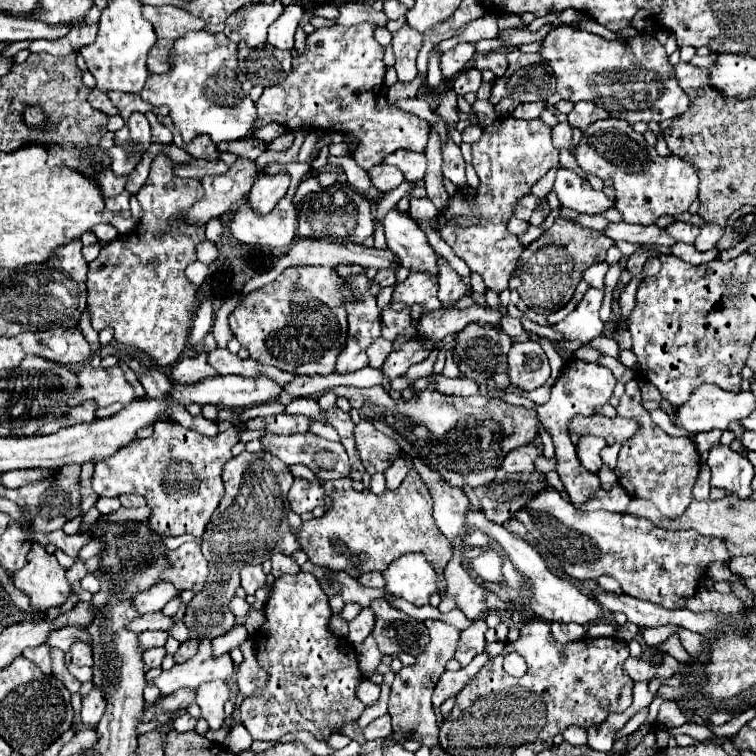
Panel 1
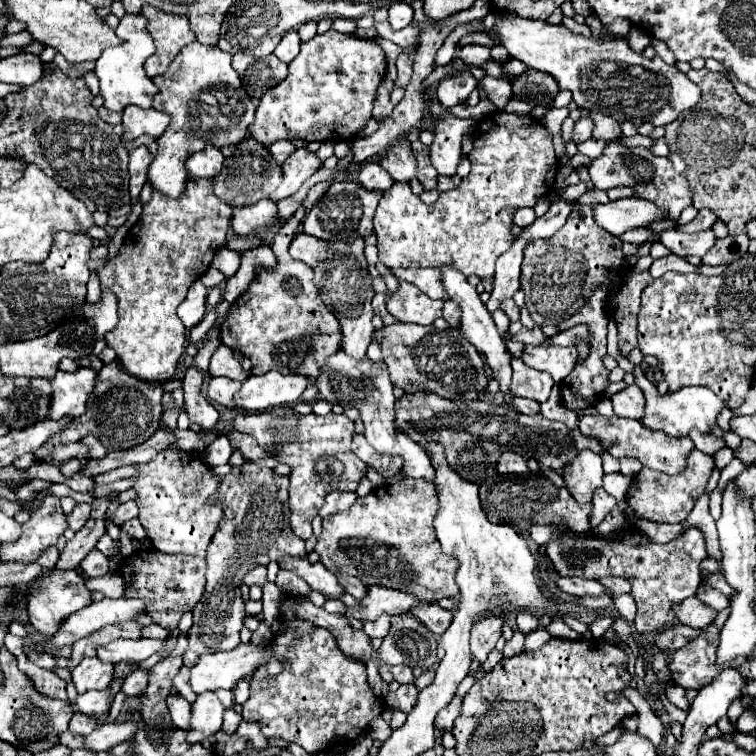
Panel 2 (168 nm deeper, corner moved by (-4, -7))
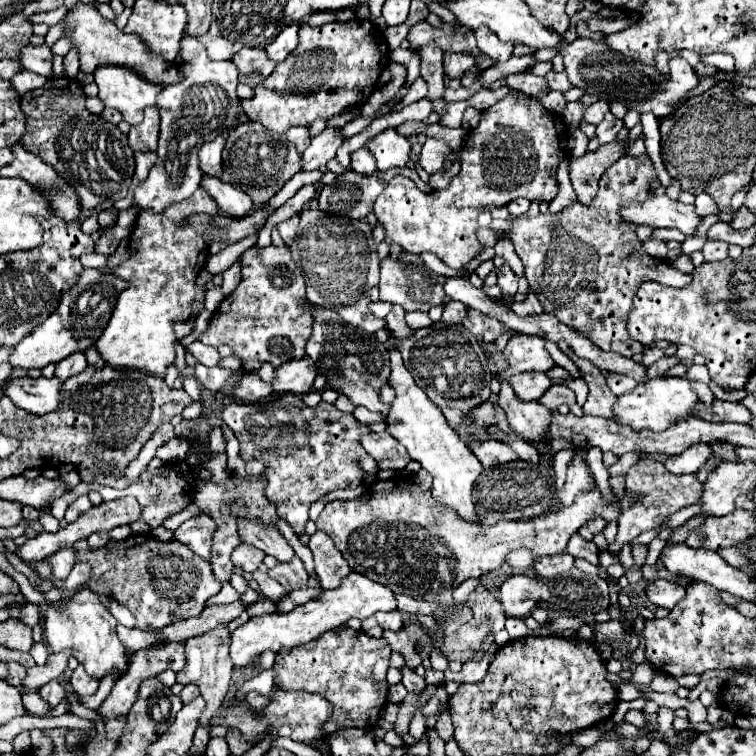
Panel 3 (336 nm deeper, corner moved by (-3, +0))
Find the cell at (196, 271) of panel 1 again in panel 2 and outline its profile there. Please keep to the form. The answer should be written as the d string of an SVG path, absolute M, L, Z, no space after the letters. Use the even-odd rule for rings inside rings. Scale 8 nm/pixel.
M197 279L191 287L189 287L189 293L185 297L185 301L179 305L177 313L179 313L179 319L183 321L187 333L203 319L207 307L205 307L205 299L207 299L207 287Z

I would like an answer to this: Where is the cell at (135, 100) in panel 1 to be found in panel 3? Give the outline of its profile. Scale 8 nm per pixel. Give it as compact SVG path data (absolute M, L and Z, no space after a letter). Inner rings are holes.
M156 106L146 108L144 110L144 120L130 128L128 144L130 144L132 150L156 152L156 148L158 148L158 132L160 132L158 108Z

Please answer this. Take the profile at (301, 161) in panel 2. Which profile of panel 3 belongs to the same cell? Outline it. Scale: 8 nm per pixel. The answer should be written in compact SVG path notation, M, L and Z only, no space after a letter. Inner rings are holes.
M326 128L320 134L316 134L310 146L302 152L304 170L318 170L320 166L328 164L336 156L336 150L344 140L346 136L340 128Z

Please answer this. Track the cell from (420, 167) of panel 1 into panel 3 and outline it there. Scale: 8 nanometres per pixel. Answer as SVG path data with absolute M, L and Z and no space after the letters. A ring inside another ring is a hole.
M388 128L370 138L366 148L374 154L380 172L386 172L394 166L406 166L406 162L410 160L410 142L394 128Z

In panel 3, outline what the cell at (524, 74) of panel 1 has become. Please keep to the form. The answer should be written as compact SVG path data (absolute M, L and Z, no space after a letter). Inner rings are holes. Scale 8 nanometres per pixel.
M552 70L552 72L546 76L546 80L548 80L548 84L550 84L550 90L566 92L566 90L574 88L574 86L572 86L572 82L568 80L566 72L554 72L554 70Z

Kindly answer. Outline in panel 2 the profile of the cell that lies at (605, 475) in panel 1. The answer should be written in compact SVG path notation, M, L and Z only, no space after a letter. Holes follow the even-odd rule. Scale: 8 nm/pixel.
M599 487L593 495L593 511L591 511L591 517L589 517L591 527L597 527L615 505L617 505L617 499L611 497L603 487Z

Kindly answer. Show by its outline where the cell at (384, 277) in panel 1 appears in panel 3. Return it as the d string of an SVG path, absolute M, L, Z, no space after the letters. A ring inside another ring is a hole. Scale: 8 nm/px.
M394 306L392 312L386 316L388 330L392 330L394 338L408 338L408 336L414 334L414 330L406 324L404 316L406 316L406 312L404 312L404 308L400 308L400 306Z

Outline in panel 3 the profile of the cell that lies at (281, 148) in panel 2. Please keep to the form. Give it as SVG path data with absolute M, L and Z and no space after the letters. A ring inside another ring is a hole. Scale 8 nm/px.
M290 128L288 138L290 138L290 142L296 144L296 148L300 152L304 152L304 148L308 148L308 144L310 144L310 130L308 128Z

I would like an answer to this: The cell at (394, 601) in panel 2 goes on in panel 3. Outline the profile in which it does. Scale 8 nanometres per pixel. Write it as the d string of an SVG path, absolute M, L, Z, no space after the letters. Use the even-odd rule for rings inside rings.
M350 572L342 584L334 590L322 590L314 600L296 606L290 612L274 612L274 614L264 614L258 618L252 618L248 624L240 626L238 630L232 632L232 664L236 668L250 666L258 660L258 656L264 650L274 650L278 652L280 648L294 648L300 644L306 644L310 640L316 640L316 636L322 636L328 630L338 628L340 624L348 622L350 618L368 618L380 610L388 612L396 608L396 596L382 584L368 580L366 576L360 576L358 572Z

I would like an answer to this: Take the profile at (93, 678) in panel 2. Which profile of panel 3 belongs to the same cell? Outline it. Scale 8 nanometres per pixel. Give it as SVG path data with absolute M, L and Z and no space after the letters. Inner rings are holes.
M78 666L78 668L72 672L70 684L72 684L72 688L74 688L74 692L76 692L78 696L94 694L94 692L98 690L98 682L96 682L96 678L88 676L88 674L84 672L84 668L82 668L82 666Z

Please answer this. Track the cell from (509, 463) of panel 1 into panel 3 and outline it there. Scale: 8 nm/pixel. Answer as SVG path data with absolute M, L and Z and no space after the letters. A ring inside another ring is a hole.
M484 440L484 442L470 442L468 444L470 450L474 452L474 456L482 462L482 466L496 466L496 464L506 464L506 462L512 462L516 460L516 452L508 446L508 444L502 444L502 442L496 442L496 440Z

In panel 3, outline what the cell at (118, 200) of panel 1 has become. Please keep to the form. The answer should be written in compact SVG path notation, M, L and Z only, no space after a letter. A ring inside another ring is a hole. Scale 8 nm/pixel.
M112 208L112 210L104 210L98 214L98 224L102 228L108 228L108 226L114 226L116 224L116 218L118 218L118 210Z

